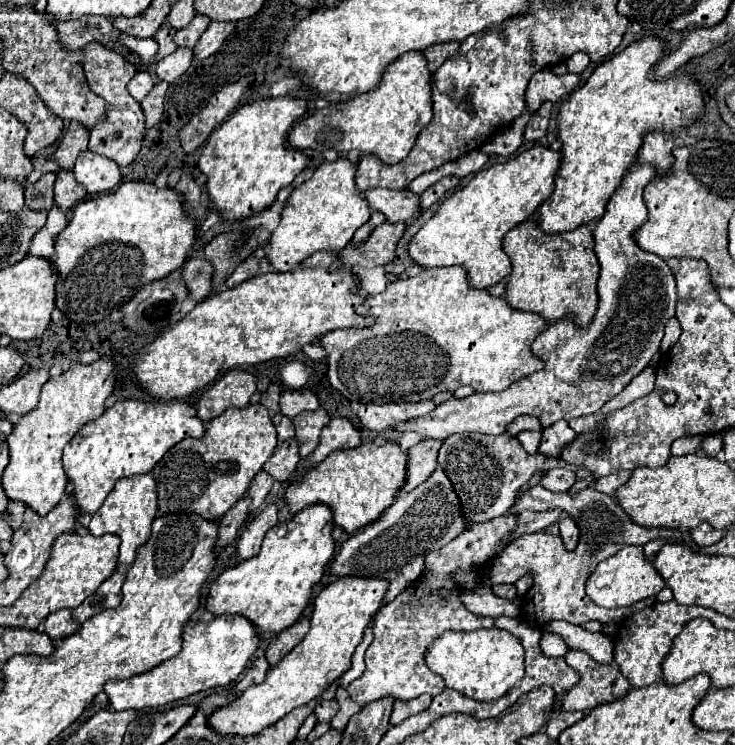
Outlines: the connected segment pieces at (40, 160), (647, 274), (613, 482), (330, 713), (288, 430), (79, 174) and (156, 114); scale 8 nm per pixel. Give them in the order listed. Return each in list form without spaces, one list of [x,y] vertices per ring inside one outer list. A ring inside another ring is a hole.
[[[38,153],[38,155],[34,155],[32,161],[34,161],[34,169],[32,169],[30,177],[26,179],[26,185],[28,185],[28,183],[36,183],[36,181],[38,181],[44,173],[48,173],[48,171],[52,171],[52,173],[58,173],[58,171],[60,171],[58,165],[56,165],[54,161],[48,159],[46,153]]]
[[[638,163],[632,165],[630,173],[626,173],[622,185],[616,189],[614,197],[610,199],[604,217],[594,227],[594,249],[602,269],[598,279],[598,295],[600,295],[598,311],[594,321],[588,327],[576,325],[572,313],[564,315],[562,319],[550,323],[548,329],[538,337],[538,341],[534,341],[534,355],[544,357],[546,361],[542,371],[536,371],[530,377],[522,377],[520,381],[514,381],[508,389],[500,393],[472,393],[466,399],[450,397],[426,417],[396,425],[396,429],[416,431],[426,439],[446,439],[452,433],[470,433],[470,431],[498,435],[504,433],[506,425],[520,415],[534,415],[542,421],[544,427],[550,427],[560,419],[570,421],[574,417],[598,411],[610,397],[618,395],[632,381],[632,377],[636,377],[642,369],[646,369],[654,353],[660,349],[660,341],[664,337],[664,327],[668,319],[672,319],[676,313],[676,279],[672,269],[662,257],[642,251],[634,241],[634,233],[648,221],[644,189],[654,177],[656,171],[652,167],[638,165]],[[592,359],[596,361],[596,371],[588,367]]]
[[[618,471],[618,473],[612,473],[612,475],[606,475],[606,477],[600,477],[596,483],[594,483],[594,489],[610,495],[610,497],[616,497],[616,491],[618,487],[622,487],[626,481],[630,479],[630,471]]]
[[[336,699],[320,701],[320,703],[316,705],[316,709],[314,709],[314,715],[316,715],[318,723],[326,723],[326,721],[330,721],[336,713],[338,713],[338,703],[336,703]]]
[[[278,413],[272,417],[272,423],[278,429],[278,441],[286,441],[286,439],[294,437],[294,423],[290,417],[284,417],[282,413]]]
[[[90,149],[82,151],[76,159],[76,167],[74,167],[74,175],[76,181],[90,193],[106,193],[112,191],[122,175],[120,175],[120,167],[110,161],[108,157],[102,157]]]
[[[160,81],[154,85],[154,89],[146,95],[146,99],[142,101],[142,109],[146,113],[146,127],[150,129],[158,119],[162,119],[162,113],[164,113],[164,97],[166,97],[166,91],[168,91],[168,83]]]

